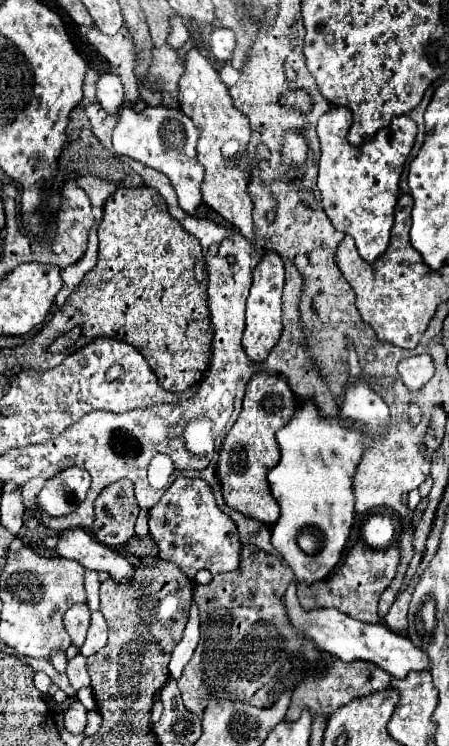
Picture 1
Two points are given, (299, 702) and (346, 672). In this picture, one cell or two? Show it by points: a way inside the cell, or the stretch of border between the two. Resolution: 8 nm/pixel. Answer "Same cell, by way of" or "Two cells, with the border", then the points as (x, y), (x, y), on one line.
Same cell, by way of (321, 685)

